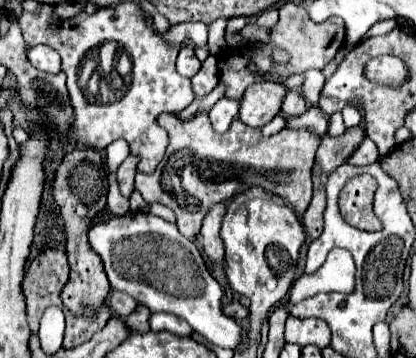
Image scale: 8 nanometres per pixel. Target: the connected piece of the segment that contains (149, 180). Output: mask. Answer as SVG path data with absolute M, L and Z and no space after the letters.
M205 112L195 114L189 120L179 120L173 114L161 114L159 116L159 124L169 132L169 148L165 158L161 160L161 166L157 166L157 170L153 174L135 174L135 188L141 192L143 200L147 204L159 202L167 208L171 208L177 216L177 228L183 236L187 236L189 240L193 240L199 234L201 222L205 218L205 214L209 212L209 208L215 202L223 202L229 200L231 196L245 192L253 186L261 186L265 192L277 194L281 196L289 206L293 206L293 210L297 214L303 214L311 202L311 168L313 168L313 158L317 152L317 146L321 142L321 136L315 134L313 130L305 130L305 128L289 128L285 126L283 130L279 130L277 134L265 138L261 134L259 128L251 128L245 126L241 120L235 120L229 128L229 132L225 134L217 134L211 128L209 116Z

